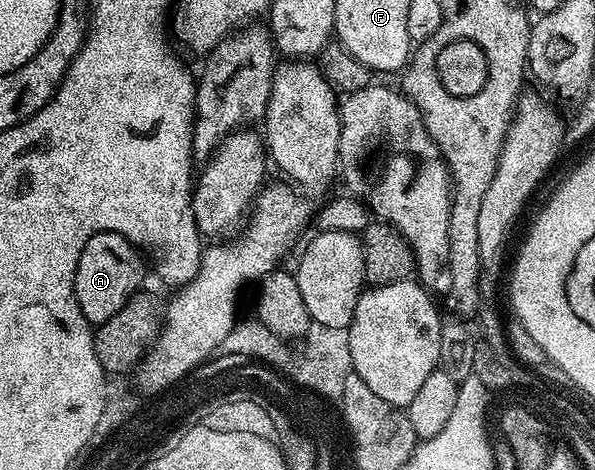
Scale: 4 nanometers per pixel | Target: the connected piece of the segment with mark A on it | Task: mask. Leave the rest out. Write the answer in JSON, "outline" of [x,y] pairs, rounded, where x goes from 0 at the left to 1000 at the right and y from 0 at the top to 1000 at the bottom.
{"outline":[[[168,494],[155,502],[141,519],[141,536],[134,536],[134,562],[128,562],[128,587],[124,589],[124,636],[131,643],[131,664],[151,683],[153,694],[175,691],[202,664],[220,632],[230,626],[239,606],[239,549],[232,526],[220,519],[213,506],[195,494]]]}

